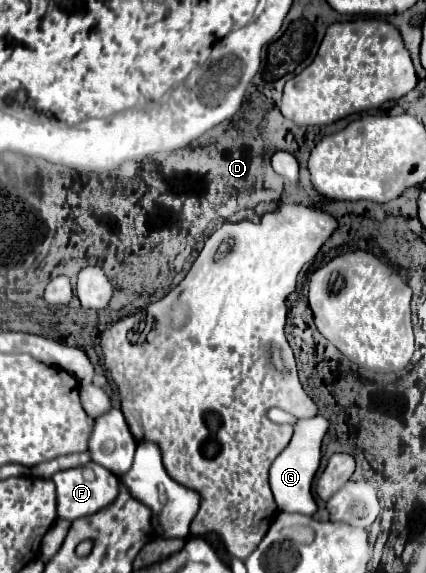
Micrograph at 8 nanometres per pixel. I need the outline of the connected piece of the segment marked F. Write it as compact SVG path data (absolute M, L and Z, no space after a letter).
M86 463L82 467L74 467L74 469L66 469L66 471L58 471L54 477L56 483L56 497L58 497L58 519L64 519L68 523L82 519L82 517L90 517L102 509L106 509L110 503L116 501L118 493L120 493L120 479L116 475L112 475L108 469L96 465L96 463Z

